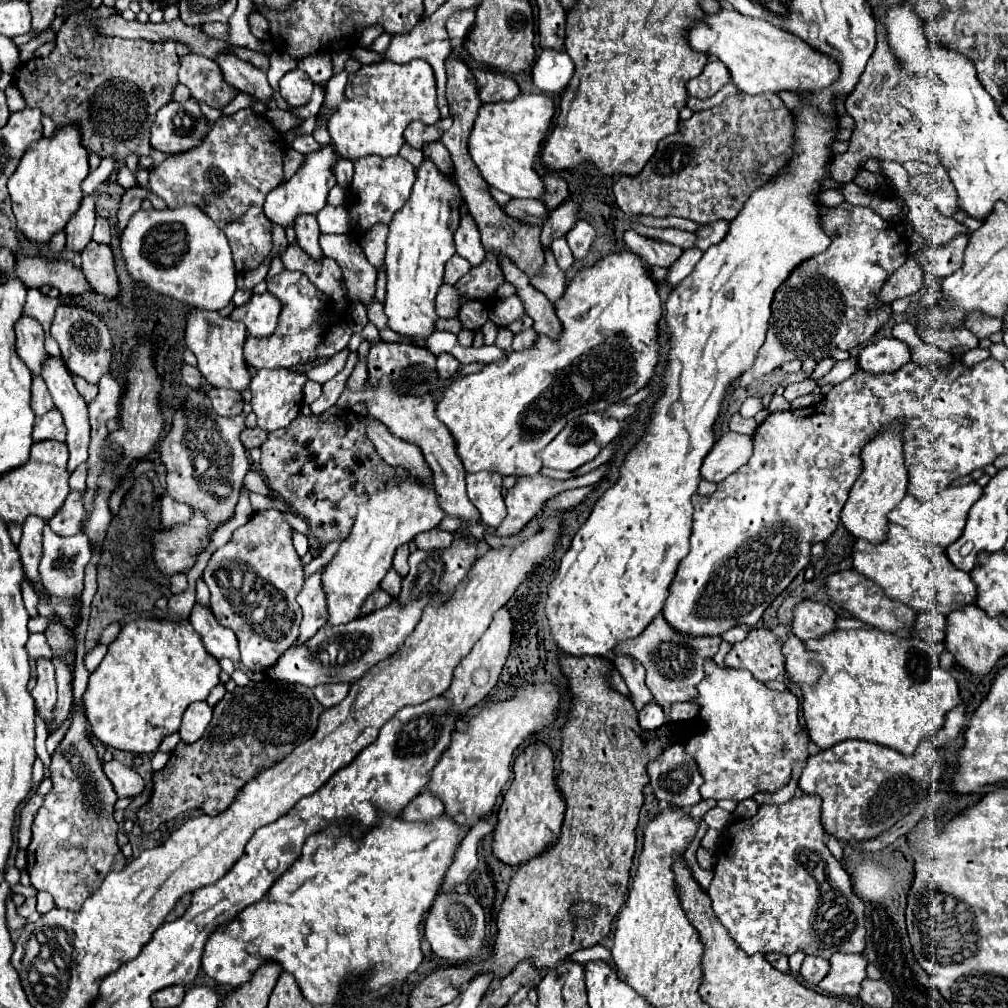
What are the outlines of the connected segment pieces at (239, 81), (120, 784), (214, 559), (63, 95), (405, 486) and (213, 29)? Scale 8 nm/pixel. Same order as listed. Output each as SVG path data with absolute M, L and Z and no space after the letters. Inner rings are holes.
M221 52L217 54L215 58L221 74L223 74L223 80L237 88L239 92L247 92L263 102L269 102L273 100L271 96L271 86L267 82L267 74L259 68L255 68L253 64L249 62L243 62L239 60L235 54L231 52Z
M111 760L111 762L103 764L103 770L105 770L107 778L111 780L111 784L113 784L119 798L123 798L123 796L135 798L145 788L143 778L133 768L129 768L129 766L125 766L117 760Z
M265 510L265 512L255 512L249 522L241 528L237 528L231 536L231 540L217 548L203 572L203 580L209 586L211 592L211 610L215 618L231 628L239 640L239 652L241 652L241 664L251 670L251 672L261 672L261 668L269 668L289 644L295 644L299 638L299 624L301 624L301 608L297 604L297 594L301 592L303 586L303 566L301 560L293 548L293 526L283 518L281 512L277 510ZM271 618L271 630L277 632L273 638L269 630L265 630L267 620Z
M83 14L69 16L61 26L61 36L55 38L57 46L47 58L37 58L37 68L33 66L33 78L21 78L23 68L13 72L13 84L19 86L29 108L39 108L43 116L49 116L57 126L77 124L81 126L83 142L89 152L97 152L99 156L117 156L125 158L135 152L139 156L149 156L149 128L155 112L171 100L173 86L179 84L179 58L189 54L191 48L181 42L161 40L123 40L123 38L107 38L97 36L93 28L89 28L89 18Z
M397 466L395 468L395 480L387 480L385 484L379 484L377 492L371 494L369 500L359 506L357 516L355 516L355 524L351 528L351 534L343 540L339 552L335 554L335 558L325 568L323 588L325 588L325 594L327 594L327 604L329 604L329 624L337 626L337 624L347 624L349 620L355 620L359 616L361 604L365 602L365 596L369 596L373 590L379 588L383 576L391 568L391 560L393 560L393 554L395 554L397 546L407 544L417 534L435 528L445 516L447 516L445 510L437 502L435 488L429 486L429 484L421 484L419 480L413 480L413 476L405 468Z
M205 24L203 28L201 28L203 32L207 32L209 36L213 36L213 38L225 38L227 36L227 32L229 32L229 28L227 28L227 24Z

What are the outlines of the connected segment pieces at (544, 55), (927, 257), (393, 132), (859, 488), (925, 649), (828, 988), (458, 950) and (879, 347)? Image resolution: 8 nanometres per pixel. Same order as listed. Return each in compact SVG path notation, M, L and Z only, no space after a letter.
M543 48L531 74L539 90L561 94L573 78L573 60L567 56L567 52Z
M959 234L951 242L943 246L931 246L917 252L917 260L923 268L923 272L945 278L953 272L957 272L963 266L963 252L967 248L969 236Z
M381 60L375 64L361 66L355 74L349 76L347 88L345 88L345 100L337 104L335 112L329 118L327 130L331 138L337 144L337 150L341 152L343 158L355 160L361 156L377 154L377 156L395 156L399 148L405 144L403 140L403 130L413 122L421 120L423 124L435 124L439 120L439 108L437 108L437 94L435 94L435 78L433 70L425 60L411 60L407 64L395 64L389 60Z
M893 430L883 432L881 436L873 438L867 442L863 448L863 472L853 484L849 492L849 500L845 502L839 520L843 528L853 536L853 538L863 538L871 544L881 544L887 538L887 526L889 518L887 514L901 502L901 498L907 494L907 470L903 464L903 442L899 434Z
M877 628L839 630L817 640L807 640L805 648L815 654L813 662L823 666L823 672L815 684L801 684L805 726L809 730L809 738L821 750L827 750L843 740L865 740L911 756L925 736L931 736L943 728L947 712L961 702L955 678L951 672L937 666L935 648L917 636L913 636L913 640L901 640L899 636Z
M835 954L831 956L831 972L819 982L819 988L825 994L855 998L861 992L861 982L865 980L867 968L865 956L853 954Z
M447 892L439 894L427 914L425 938L431 944L431 952L445 960L469 960L475 958L485 942L485 914L479 902L471 894Z
M879 338L859 354L859 368L871 374L893 372L911 360L911 348L897 338Z

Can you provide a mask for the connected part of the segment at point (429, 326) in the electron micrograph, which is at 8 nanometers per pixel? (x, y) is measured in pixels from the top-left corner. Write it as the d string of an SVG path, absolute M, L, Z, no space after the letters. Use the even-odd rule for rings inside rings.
M425 160L417 170L417 180L413 184L411 198L393 216L387 236L387 294L383 302L383 312L387 316L387 326L407 336L415 346L427 348L427 338L435 332L435 296L443 284L445 262L455 254L453 234L461 220L461 192L451 176L437 170L431 160Z

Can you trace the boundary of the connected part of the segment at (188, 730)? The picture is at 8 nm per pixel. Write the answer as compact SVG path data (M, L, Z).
M193 702L183 714L183 724L179 730L181 740L187 744L199 740L209 722L211 722L211 706L207 702Z

